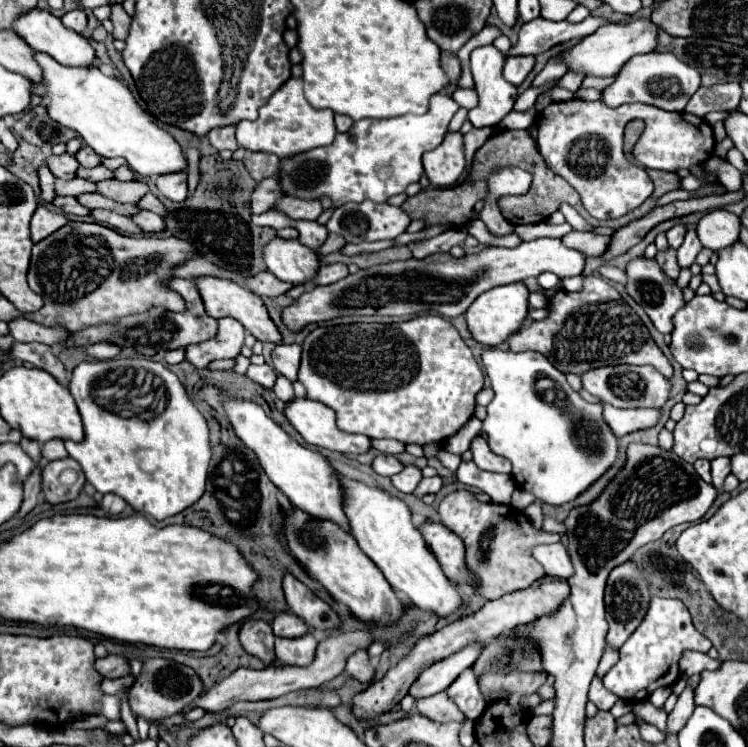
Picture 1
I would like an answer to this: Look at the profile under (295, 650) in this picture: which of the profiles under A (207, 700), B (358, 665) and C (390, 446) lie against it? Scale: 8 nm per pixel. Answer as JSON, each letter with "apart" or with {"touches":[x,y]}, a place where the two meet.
{"A":{"touches":[302,666]},"B":"apart","C":"apart"}

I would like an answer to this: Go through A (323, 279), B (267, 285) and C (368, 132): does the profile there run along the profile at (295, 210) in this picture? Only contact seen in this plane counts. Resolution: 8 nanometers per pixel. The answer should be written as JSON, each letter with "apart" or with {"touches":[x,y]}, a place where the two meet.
{"A":"apart","B":"apart","C":{"touches":[300,198]}}

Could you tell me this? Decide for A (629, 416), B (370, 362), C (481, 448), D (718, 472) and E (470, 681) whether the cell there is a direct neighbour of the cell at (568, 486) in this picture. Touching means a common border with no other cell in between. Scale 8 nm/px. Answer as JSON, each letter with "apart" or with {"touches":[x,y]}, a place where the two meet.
{"A":{"touches":[607,423]},"B":{"touches":[483,369]},"C":{"touches":[499,455]},"D":"apart","E":"apart"}

